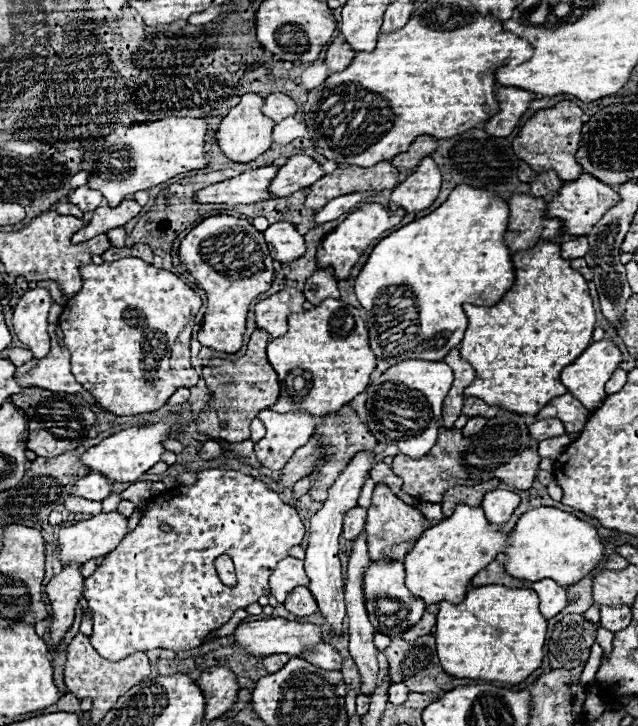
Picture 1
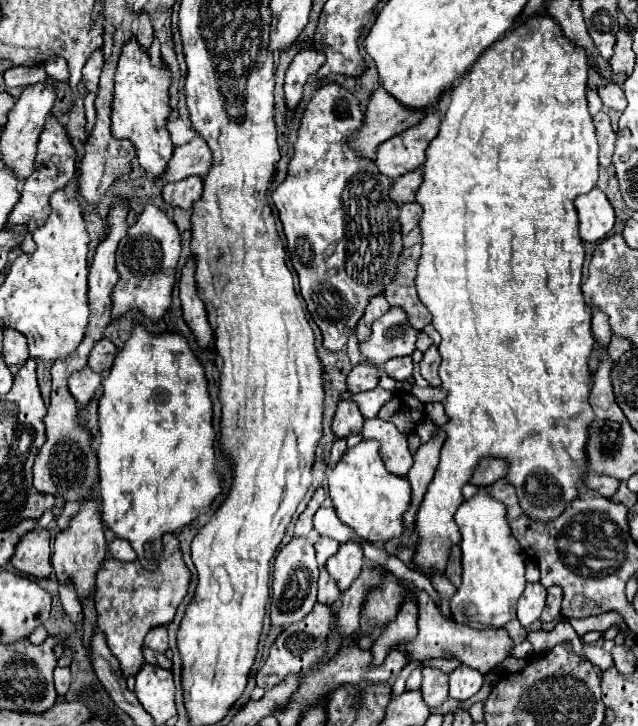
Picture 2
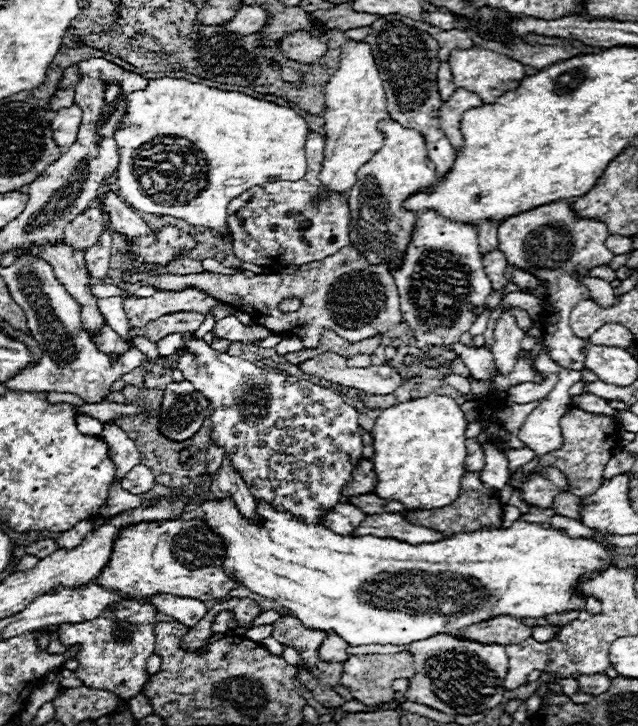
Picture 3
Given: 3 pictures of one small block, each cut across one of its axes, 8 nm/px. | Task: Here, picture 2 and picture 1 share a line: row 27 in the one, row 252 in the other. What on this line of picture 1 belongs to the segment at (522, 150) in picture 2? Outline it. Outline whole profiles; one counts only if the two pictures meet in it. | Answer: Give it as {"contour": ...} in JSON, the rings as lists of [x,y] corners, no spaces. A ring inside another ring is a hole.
{"contour":[[[538,242],[532,250],[512,254],[516,268],[514,288],[510,288],[508,294],[490,308],[464,304],[464,312],[470,322],[460,344],[460,356],[476,372],[476,382],[464,390],[466,398],[482,398],[490,406],[498,406],[520,416],[536,416],[540,412],[538,406],[544,408],[550,400],[568,392],[560,384],[560,372],[592,342],[596,316],[586,280],[570,268],[570,262],[564,260],[558,250],[560,244],[556,242]]]}

